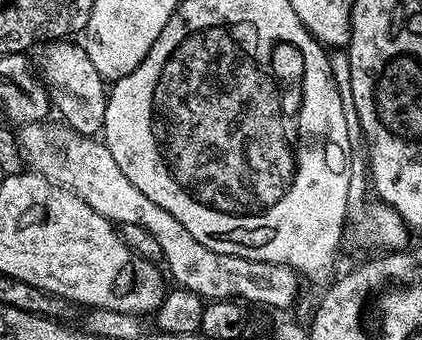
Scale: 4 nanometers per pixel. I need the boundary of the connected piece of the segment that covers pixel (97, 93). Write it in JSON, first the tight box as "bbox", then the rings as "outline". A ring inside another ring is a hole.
{"bbox":[39,39,107,136],"outline":[[[60,39],[46,42],[42,46],[39,71],[48,88],[52,106],[63,115],[62,120],[83,136],[96,136],[103,130],[107,85],[89,59],[86,48],[71,41],[74,40]]]}

